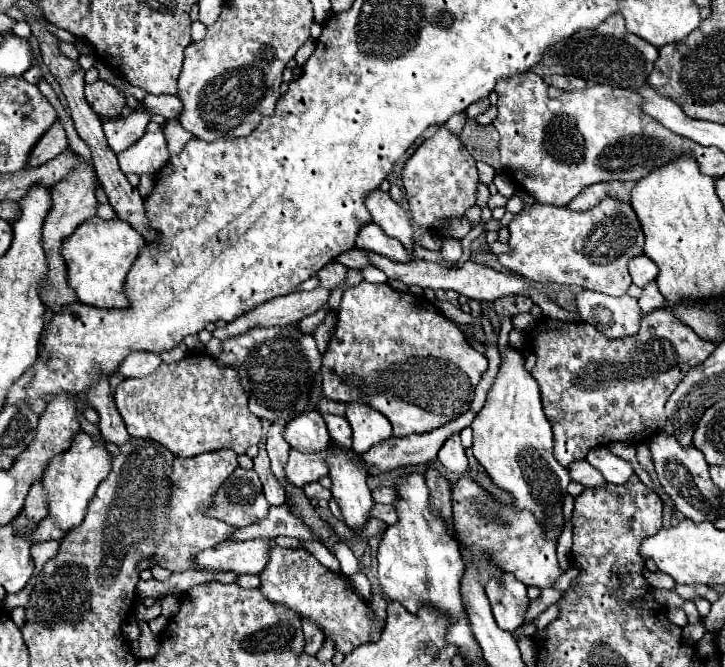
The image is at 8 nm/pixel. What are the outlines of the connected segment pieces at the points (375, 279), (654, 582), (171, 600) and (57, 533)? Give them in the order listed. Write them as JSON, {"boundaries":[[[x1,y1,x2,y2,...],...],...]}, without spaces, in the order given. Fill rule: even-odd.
{"boundaries":[[[365,266,361,272,363,272,363,278,365,278,367,282,373,282,373,284,379,284,379,282,387,282,387,280,389,280,387,274,385,274,383,270,375,268,375,266]],[[645,568,643,570,643,575,647,579,649,585,653,588,673,590,675,587,675,581,673,578,659,570,655,571,655,573,652,573]],[[173,594,165,596,163,602,161,602,161,616,165,616,165,618,169,620,169,618,173,618,173,616,177,614,177,610,179,610,179,600,177,600,177,596,173,596]],[[45,518,45,520,37,526,37,530,33,532,31,542,37,544,37,542,47,542,47,540,59,540,59,538,63,538,63,536,65,536,65,532,61,532,61,530,53,524,53,520]]]}

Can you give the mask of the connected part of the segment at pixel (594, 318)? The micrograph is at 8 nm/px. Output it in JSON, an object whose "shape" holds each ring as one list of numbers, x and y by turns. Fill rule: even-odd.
{"shape":[[589,290,577,294,577,308,581,318,595,326,607,338,625,338,635,336,641,322,641,310,637,300,631,296,605,296]]}

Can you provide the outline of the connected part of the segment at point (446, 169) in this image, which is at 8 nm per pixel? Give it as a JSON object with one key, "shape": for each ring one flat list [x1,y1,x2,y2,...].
{"shape":[[443,124,431,136,425,140,415,154,405,162,403,168,403,186,407,194,407,202,411,208,411,216,415,226,423,228,437,228,441,220,463,216,469,206,475,206,477,198,477,168,473,156,467,152,467,148,461,144,461,140,447,130]]}

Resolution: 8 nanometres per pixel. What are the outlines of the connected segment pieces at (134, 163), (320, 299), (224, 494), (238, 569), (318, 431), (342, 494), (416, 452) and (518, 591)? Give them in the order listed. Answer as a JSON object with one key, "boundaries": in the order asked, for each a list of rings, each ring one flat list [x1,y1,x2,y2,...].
{"boundaries":[[[163,130,159,132,145,132,141,140,137,140,131,148,117,154,121,172,125,174,155,174,159,168,163,168,169,162,169,150]],[[319,286,311,292,293,292,289,296,281,296,269,304,261,304,261,308,253,308,249,316,239,316,225,328,217,328,213,336,227,340,229,336,237,336,255,326,287,326,299,322,301,318,315,314,323,304,327,304,329,294,331,290]],[[235,468,235,472,217,490,215,506,209,516,225,520,235,528,245,528,267,516,269,504,263,496,263,486,255,470]],[[255,538,247,542,225,540,215,548,209,548,197,556,197,562,203,568,215,572,235,572,235,574,259,574,269,562,271,548,275,540]],[[317,410,295,416,285,426,285,440,299,452,321,452,331,444,323,416]],[[329,456,329,476,333,480,333,498,341,508,345,524,361,532,373,508,373,496,367,488,367,476,345,456]],[[465,412,457,420,427,434,413,434,407,438,391,436,389,440,385,440,385,444,369,450,363,460,369,460,369,464,377,464,381,472,389,472,403,466,427,464,431,460,437,460,437,452,441,450,445,440,471,426,475,416,475,412]],[[499,570,487,580,485,592,499,628,513,632,523,624,525,610,529,606,527,586,523,582,519,582,513,574]]]}

